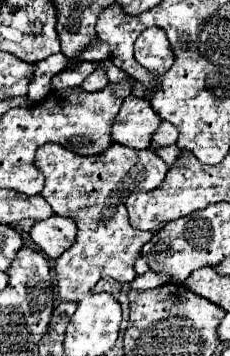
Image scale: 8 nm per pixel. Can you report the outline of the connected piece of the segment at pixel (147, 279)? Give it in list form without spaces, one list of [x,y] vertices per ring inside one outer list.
[[[148,271],[148,273],[144,273],[142,277],[136,277],[136,279],[130,283],[130,287],[144,291],[144,289],[160,287],[160,285],[164,285],[164,283],[170,283],[170,281],[172,281],[170,275],[158,275],[156,271]]]

